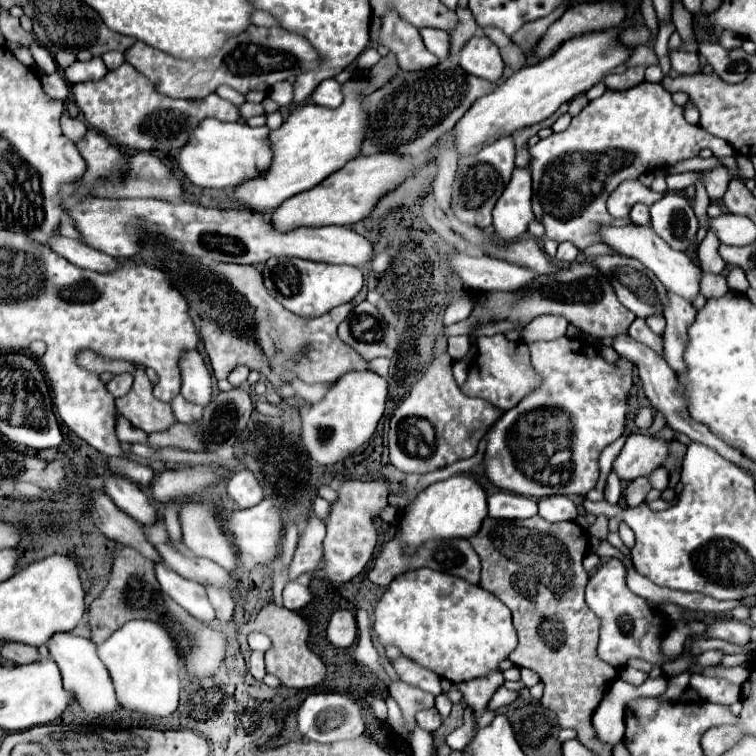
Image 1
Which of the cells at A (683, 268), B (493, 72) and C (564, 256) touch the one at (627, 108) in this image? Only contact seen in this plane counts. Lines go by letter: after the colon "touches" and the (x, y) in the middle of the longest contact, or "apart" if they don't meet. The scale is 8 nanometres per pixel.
A: touches (611, 225)
B: apart
C: touches (573, 243)

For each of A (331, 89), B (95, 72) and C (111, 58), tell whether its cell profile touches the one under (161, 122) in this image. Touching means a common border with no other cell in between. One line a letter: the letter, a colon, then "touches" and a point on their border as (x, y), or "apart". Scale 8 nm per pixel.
A: apart
B: touches (90, 80)
C: touches (117, 66)

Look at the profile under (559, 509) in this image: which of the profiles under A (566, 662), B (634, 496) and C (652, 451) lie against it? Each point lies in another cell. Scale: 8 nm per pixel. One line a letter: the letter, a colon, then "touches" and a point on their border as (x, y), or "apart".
A: touches (553, 522)
B: apart
C: apart

